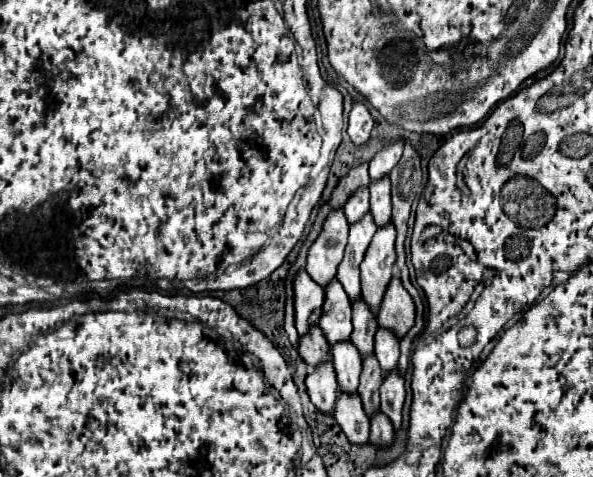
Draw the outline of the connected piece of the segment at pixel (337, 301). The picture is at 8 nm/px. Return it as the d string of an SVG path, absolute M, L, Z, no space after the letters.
M333 280L325 288L325 304L323 304L323 316L319 320L319 328L323 330L323 336L331 346L341 340L349 340L351 336L353 330L351 304L339 280Z

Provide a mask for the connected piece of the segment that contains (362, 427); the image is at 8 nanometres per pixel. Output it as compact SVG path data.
M341 394L337 398L333 416L351 444L369 444L369 416L365 414L357 394Z

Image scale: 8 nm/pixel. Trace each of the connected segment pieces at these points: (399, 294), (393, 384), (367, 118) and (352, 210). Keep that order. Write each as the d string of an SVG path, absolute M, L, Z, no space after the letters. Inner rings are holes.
M399 278L389 282L385 298L381 302L381 310L377 316L381 328L389 328L399 340L413 328L415 324L415 304L407 290L403 288Z
M395 370L381 384L381 412L385 412L385 416L389 416L395 430L399 430L401 422L403 422L403 414L401 414L403 402L405 402L403 378Z
M355 104L349 114L349 128L347 128L351 142L355 146L365 144L371 136L371 130L373 130L373 118L371 118L369 110L365 108L365 104Z
M359 188L347 202L345 206L345 218L349 224L355 224L357 220L361 220L365 214L369 214L369 190L367 188Z

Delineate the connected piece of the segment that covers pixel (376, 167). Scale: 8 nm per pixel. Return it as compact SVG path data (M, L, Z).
M397 140L391 146L387 146L381 152L377 152L375 158L369 162L371 182L389 176L391 170L393 170L393 166L397 166L397 162L401 160L401 152L403 152L403 140Z

